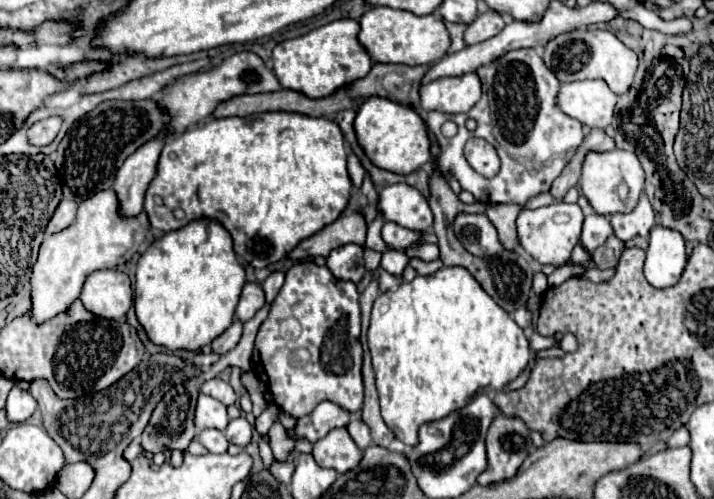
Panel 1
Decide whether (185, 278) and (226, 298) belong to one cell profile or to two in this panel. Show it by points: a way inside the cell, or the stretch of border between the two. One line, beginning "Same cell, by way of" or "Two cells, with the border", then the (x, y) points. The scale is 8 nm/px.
Same cell, by way of (209, 297), (222, 294)

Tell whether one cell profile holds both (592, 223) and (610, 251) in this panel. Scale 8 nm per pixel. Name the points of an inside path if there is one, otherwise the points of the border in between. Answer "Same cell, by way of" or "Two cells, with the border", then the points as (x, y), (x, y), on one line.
Two cells, with the border (602, 246), (608, 240), (608, 237), (611, 237), (613, 234)

